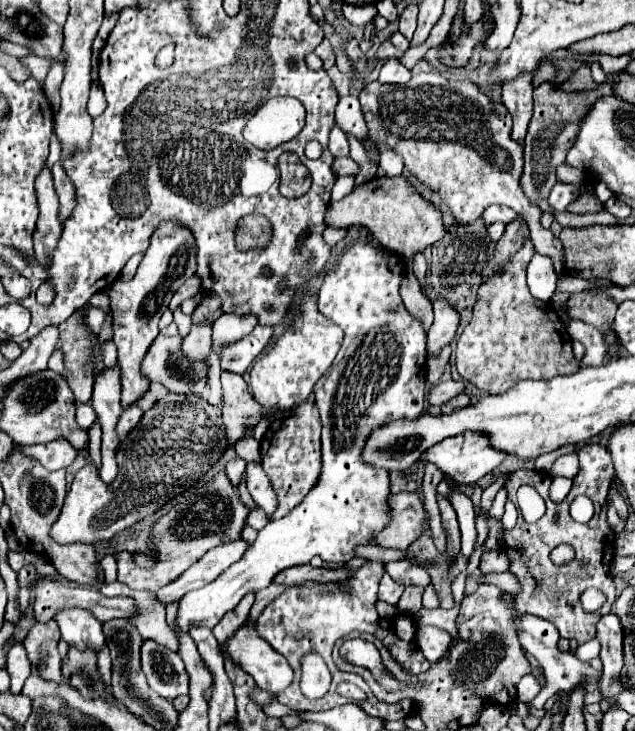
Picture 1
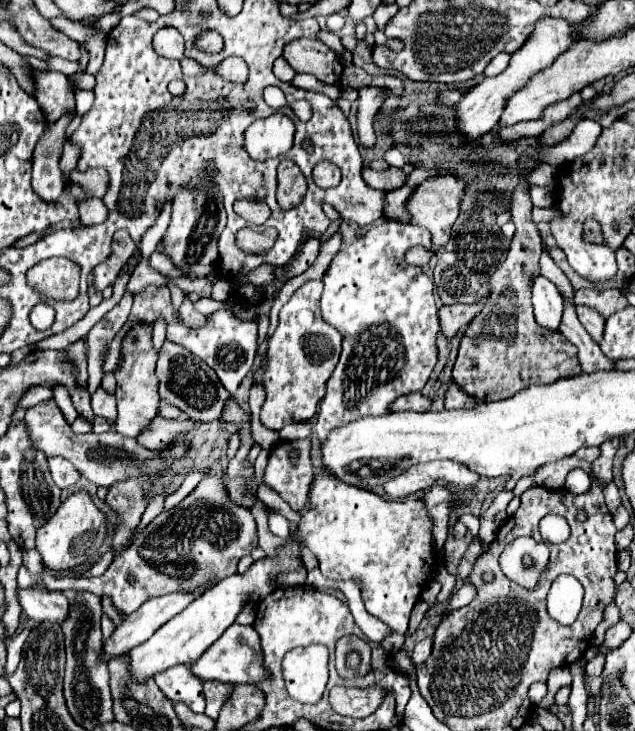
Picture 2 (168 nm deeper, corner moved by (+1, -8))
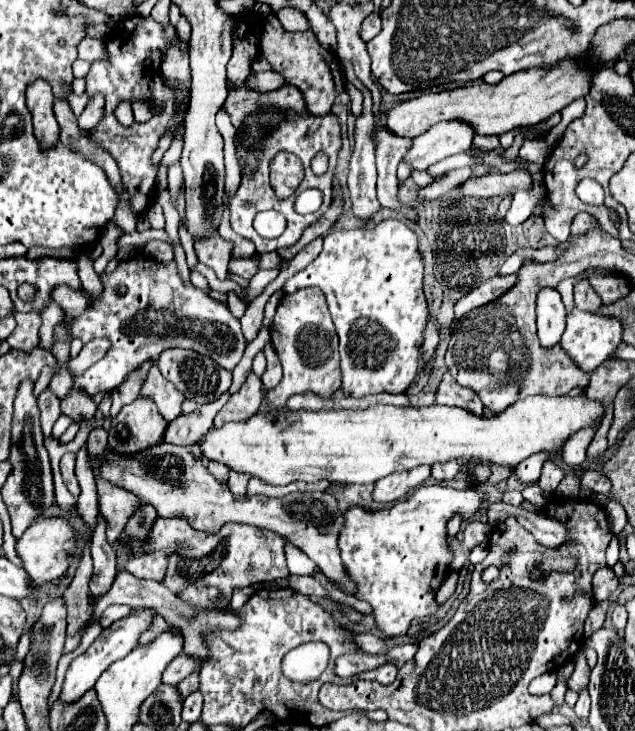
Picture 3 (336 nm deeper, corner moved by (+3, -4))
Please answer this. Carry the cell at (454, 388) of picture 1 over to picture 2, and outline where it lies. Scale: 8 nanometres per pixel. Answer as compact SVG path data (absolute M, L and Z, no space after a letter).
M420 392L414 394L404 394L400 398L396 398L390 404L392 410L416 410L416 412L426 412L430 410L430 400L426 396L422 396Z

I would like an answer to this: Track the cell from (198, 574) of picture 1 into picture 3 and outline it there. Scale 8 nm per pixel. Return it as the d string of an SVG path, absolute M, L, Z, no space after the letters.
M138 608L136 612L128 614L126 618L116 620L112 626L104 628L104 630L100 632L100 636L92 642L92 646L90 646L84 654L80 654L78 658L72 660L72 664L70 664L70 668L68 668L68 672L66 672L66 680L64 680L62 694L60 694L62 702L74 702L74 700L78 700L86 690L94 688L94 684L96 684L96 680L100 678L100 674L102 674L112 662L116 662L118 658L124 658L128 652L132 652L132 650L138 646L138 638L150 628L150 622L152 622L152 618L154 618L152 612L154 612L154 608Z

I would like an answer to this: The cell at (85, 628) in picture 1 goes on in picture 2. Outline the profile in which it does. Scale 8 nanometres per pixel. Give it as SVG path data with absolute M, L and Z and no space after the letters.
M16 588L18 602L24 614L36 622L62 622L70 610L70 602L62 592L36 590L36 588Z

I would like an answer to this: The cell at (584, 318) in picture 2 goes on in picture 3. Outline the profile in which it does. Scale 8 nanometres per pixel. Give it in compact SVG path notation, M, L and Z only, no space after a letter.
M582 280L574 286L574 304L576 304L576 308L580 308L584 312L596 312L602 306L602 300L598 300L598 296L596 296L596 292L592 292L590 284L586 280Z

